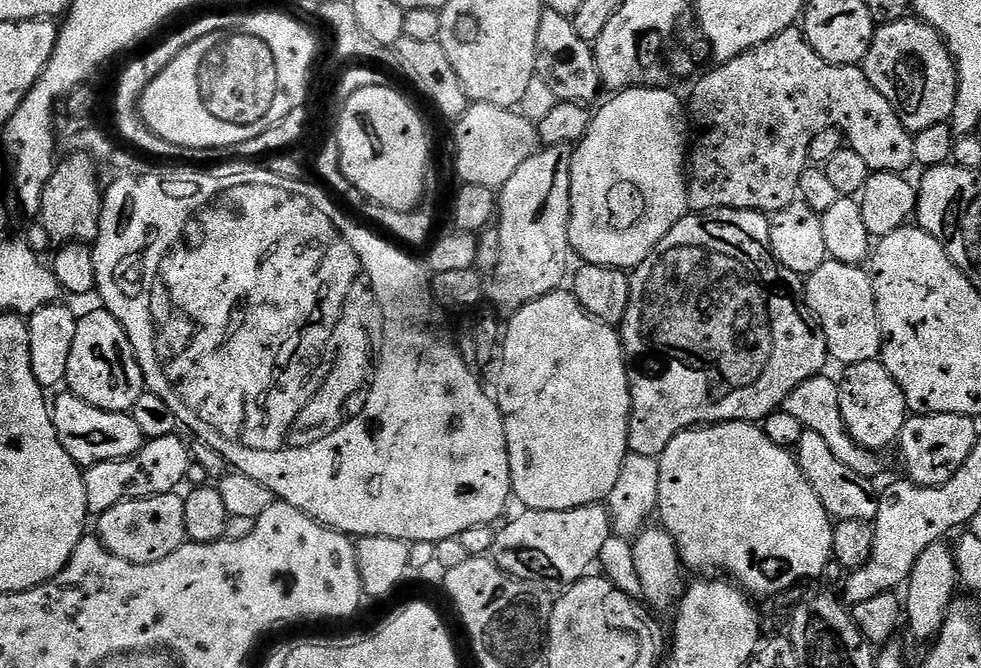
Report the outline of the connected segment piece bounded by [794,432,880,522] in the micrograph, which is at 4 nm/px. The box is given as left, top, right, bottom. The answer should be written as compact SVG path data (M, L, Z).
M804 432L796 444L794 455L806 482L810 482L814 494L818 494L822 506L833 521L875 521L880 505L880 492L872 485L875 483L869 477L858 474L858 470L850 470L846 462L838 462L838 458L834 458L834 453L830 451L830 445L821 436L813 432Z

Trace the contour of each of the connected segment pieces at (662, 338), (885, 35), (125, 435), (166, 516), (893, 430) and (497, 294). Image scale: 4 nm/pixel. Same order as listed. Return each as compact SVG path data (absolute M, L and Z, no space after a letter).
M714 208L711 212L698 212L683 216L676 225L654 246L654 250L630 276L630 302L626 306L624 320L618 326L620 342L624 346L624 365L628 367L628 389L632 399L632 409L628 419L628 451L634 454L660 457L678 434L689 428L729 424L741 420L744 424L763 422L772 412L783 409L786 398L794 386L802 386L811 376L825 371L824 363L829 363L828 347L824 331L816 321L816 316L808 309L804 300L805 281L790 270L786 270L772 256L770 246L769 217L763 212L738 210L737 208Z
M905 18L879 25L872 33L872 45L862 67L874 90L894 106L909 132L915 134L951 121L956 97L956 64L942 37L923 20Z
M71 394L60 396L50 408L52 424L56 428L62 446L81 466L94 464L98 460L121 460L132 456L145 444L138 422L126 412L107 412L86 403L82 398Z
M176 492L110 506L110 510L101 514L95 523L98 539L106 546L106 550L131 564L162 562L162 558L174 554L174 550L186 543L184 496Z
M871 360L870 362L858 362L849 364L843 369L844 377L839 377L840 386L840 409L846 430L854 438L856 444L861 444L863 448L881 450L887 444L895 445L900 439L902 426L910 415L908 403L894 378L886 370L886 366L880 360Z
M571 144L541 147L498 192L498 224L502 255L486 288L486 300L497 313L511 314L530 302L557 291L569 275L568 223L570 222Z

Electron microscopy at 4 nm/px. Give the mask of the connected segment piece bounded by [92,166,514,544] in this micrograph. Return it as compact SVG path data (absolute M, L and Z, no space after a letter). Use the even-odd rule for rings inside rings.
M268 166L252 168L249 172L240 172L237 176L230 177L229 180L225 182L224 189L222 189L217 196L206 197L204 204L200 204L200 176L196 172L141 172L140 170L135 174L117 175L114 180L116 181L114 181L109 188L106 188L106 191L103 193L102 199L104 205L100 211L100 229L98 230L94 243L92 244L94 274L96 275L96 292L98 293L98 297L100 296L101 302L104 303L101 305L103 305L106 311L110 314L114 314L114 318L118 318L118 322L126 330L126 334L130 338L130 346L138 358L141 370L144 371L144 382L147 391L158 394L158 398L162 398L162 402L166 402L166 406L170 406L170 410L174 410L177 421L179 421L183 427L185 424L185 426L193 432L193 437L195 437L197 441L209 444L210 447L213 447L214 450L222 456L224 461L227 461L235 471L241 472L244 476L254 478L254 482L262 482L262 486L266 486L271 490L273 497L275 497L277 501L294 506L298 510L302 510L310 518L314 518L319 524L324 524L327 528L332 528L336 532L342 532L344 535L353 538L359 538L362 536L381 536L382 538L398 538L399 540L406 540L412 544L417 544L418 542L430 542L431 544L435 544L437 540L445 540L451 536L460 537L462 530L470 530L470 526L478 526L479 524L495 525L497 523L496 519L498 519L499 516L508 508L508 499L511 501L514 496L512 491L512 475L510 474L510 458L508 457L508 443L506 442L506 430L504 429L504 415L500 413L500 408L496 404L495 399L493 399L489 393L488 396L484 393L484 388L480 385L479 378L472 373L473 369L470 365L461 358L460 349L454 336L451 336L446 329L439 328L439 326L436 325L436 316L432 313L432 308L434 309L434 297L431 291L429 291L429 277L427 275L424 277L423 266L420 265L414 257L407 256L407 254L404 253L407 251L405 251L403 247L389 242L383 235L377 234L373 231L371 227L368 227L369 229L359 228L356 222L346 214L343 207L340 207L340 209L338 206L332 205L333 197L329 195L323 187L320 187L321 189L315 188L314 185L307 184L307 179L304 178L298 180L287 180L286 177L280 177L278 174L272 173ZM195 212L196 224L188 224L188 219L190 219ZM252 212L256 212L256 220L260 220L260 212L264 212L264 232L252 232ZM328 216L332 216L338 224L342 224L342 226L346 228L346 236L348 236L350 244L360 252L362 260L366 262L366 266L368 266L368 270L370 270L370 274L372 274L372 278L374 278L374 284L376 284L376 290L378 290L380 302L382 302L384 312L386 312L386 352L384 352L384 364L382 364L382 370L380 370L380 372L370 372L370 376L368 376L368 378L366 378L366 380L364 380L356 390L352 390L352 392L342 400L342 404L338 406L338 410L334 412L334 416L330 416L330 420L324 420L324 422L316 424L316 432L306 432L306 434L300 434L300 436L292 436L292 438L290 438L290 452L280 454L280 444L284 444L284 440L286 440L284 432L286 432L286 428L288 428L288 420L292 420L292 416L298 412L298 408L308 400L308 396L310 396L310 392L314 390L314 386L316 386L316 396L318 396L318 394L320 394L320 390L322 390L322 386L326 384L326 382L322 380L322 370L316 366L316 358L314 358L314 356L318 354L318 350L322 348L324 340L328 338L328 328L324 330L324 312L320 312L320 308L318 308L318 306L320 306L320 304L318 304L318 300L314 301L314 294L318 294L320 292L316 288L316 278L314 278L314 274L318 274L318 270L322 268L324 258L326 258L326 246L328 246L328 244L322 244L322 248L320 248L318 240L322 238L322 234L320 234L320 230L318 230L318 228L322 228L322 226L326 226L326 224L330 224L330 222L326 220ZM252 406L254 406L254 408L258 408L258 410L260 410L260 408L266 408L266 412L262 412L262 414L260 414L260 412L254 412L254 414L256 414L258 418L262 416L262 418L260 418L262 422L268 422L268 432L274 432L274 440L272 440L272 442L274 442L274 446L268 446L268 448L274 448L274 454L252 452L252 450L244 450L244 448L236 446L236 442L238 442L238 440L242 440L242 446L244 446L244 430L246 430L246 422L248 422L248 414L250 414L250 408L252 408Z

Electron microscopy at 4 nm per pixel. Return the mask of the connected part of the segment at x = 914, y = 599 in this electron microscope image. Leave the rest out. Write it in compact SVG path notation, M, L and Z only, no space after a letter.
M941 542L934 546L926 546L922 554L918 554L918 562L914 562L914 570L908 575L906 591L902 596L902 608L906 613L906 632L916 640L931 642L942 630L944 621L953 607L952 595L960 584L960 575L956 569L956 554L951 543Z

